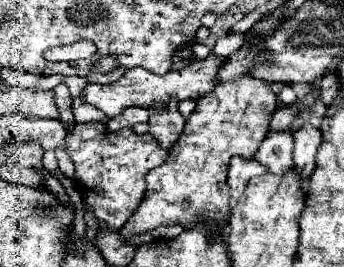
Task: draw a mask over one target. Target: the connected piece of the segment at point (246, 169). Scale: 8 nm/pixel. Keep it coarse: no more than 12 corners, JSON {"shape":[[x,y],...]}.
{"shape":[[233,157],[229,165],[231,199],[237,201],[255,175],[259,161]]}

